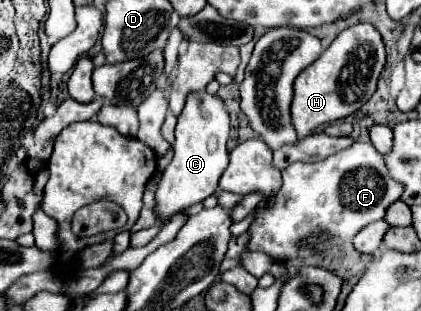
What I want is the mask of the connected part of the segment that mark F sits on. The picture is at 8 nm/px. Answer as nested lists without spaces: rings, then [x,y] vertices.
[[[360,142],[354,144],[352,148],[340,150],[332,156],[328,156],[326,160],[314,162],[314,164],[302,164],[296,162],[294,166],[286,168],[282,172],[282,188],[276,194],[276,204],[270,210],[260,210],[254,224],[250,226],[250,250],[258,250],[258,252],[266,252],[278,260],[290,260],[298,256],[298,242],[302,238],[308,238],[312,234],[320,234],[320,232],[328,232],[332,238],[354,238],[364,226],[378,222],[386,216],[386,210],[392,202],[400,200],[402,196],[402,184],[396,182],[390,174],[388,168],[384,164],[384,156],[378,154],[378,150],[374,150],[372,142]]]

